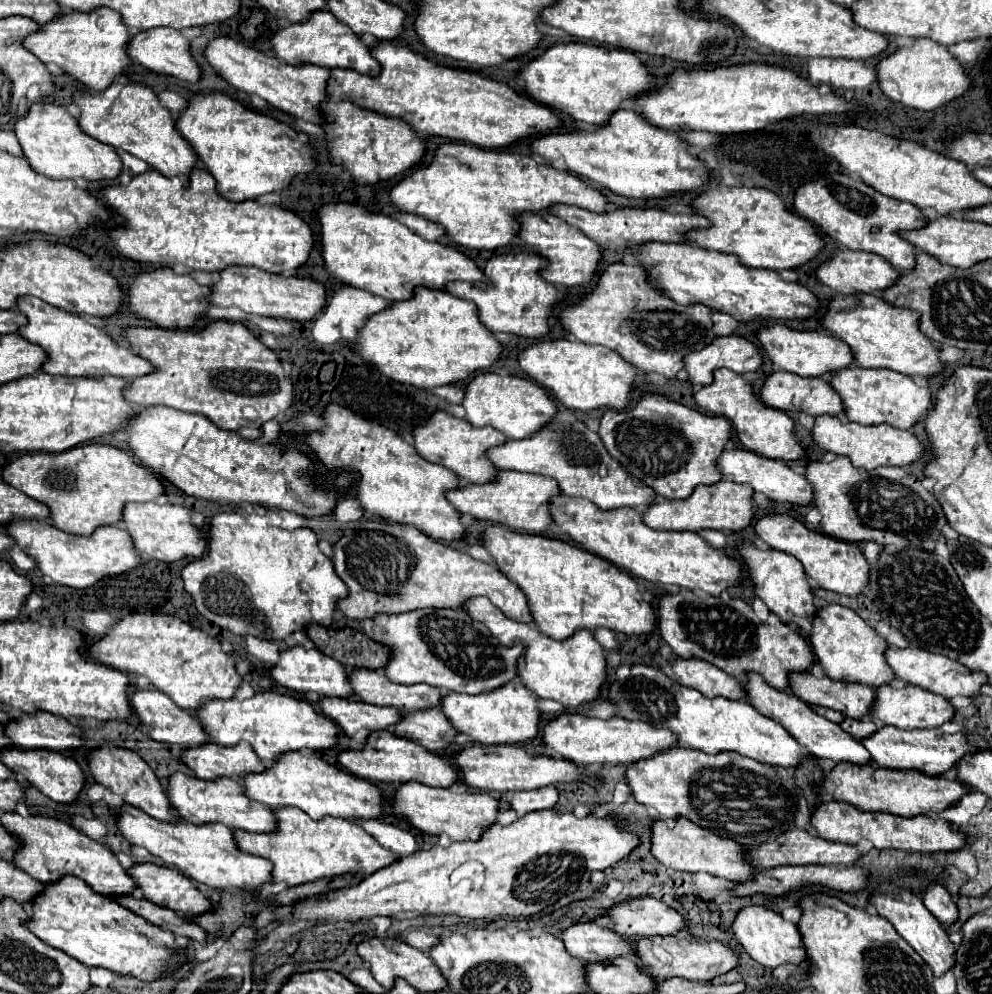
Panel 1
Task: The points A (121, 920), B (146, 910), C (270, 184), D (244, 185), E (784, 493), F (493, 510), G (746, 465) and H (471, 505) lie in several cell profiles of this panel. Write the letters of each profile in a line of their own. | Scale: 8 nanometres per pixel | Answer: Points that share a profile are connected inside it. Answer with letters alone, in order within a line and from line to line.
A
B
C D
E G
F H

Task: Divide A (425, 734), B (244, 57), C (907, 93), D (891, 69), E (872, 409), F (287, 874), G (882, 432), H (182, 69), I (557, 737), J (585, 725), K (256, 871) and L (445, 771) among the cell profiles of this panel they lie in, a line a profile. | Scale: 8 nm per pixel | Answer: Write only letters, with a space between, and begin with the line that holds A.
A
B
C D
E
F
G
H
I J
K
L

